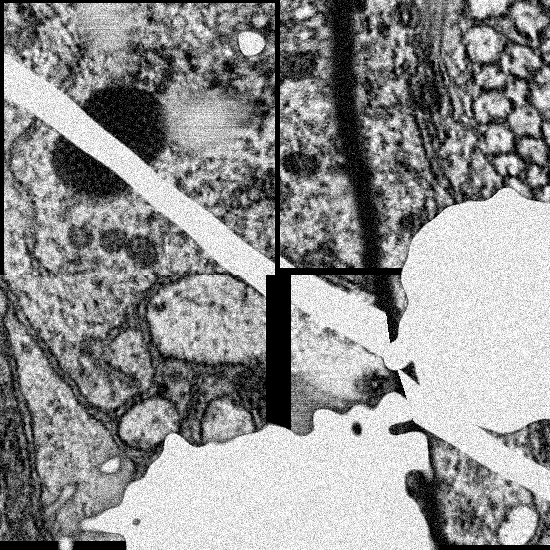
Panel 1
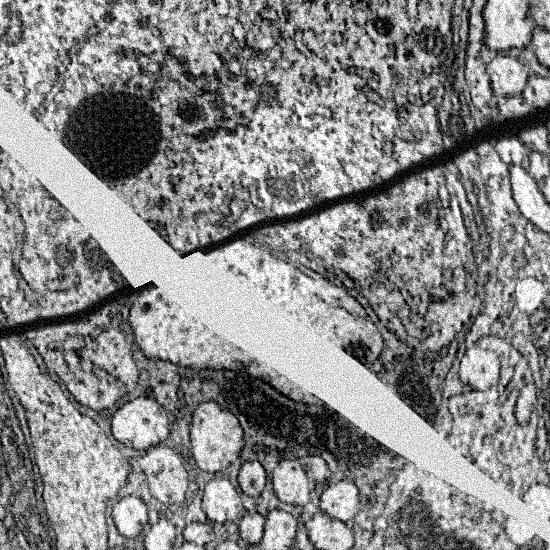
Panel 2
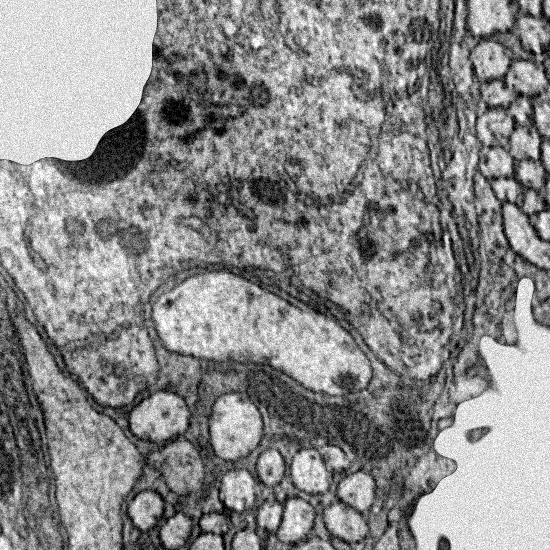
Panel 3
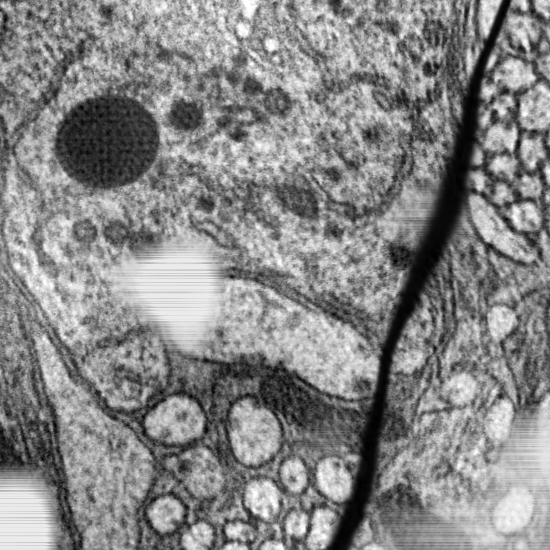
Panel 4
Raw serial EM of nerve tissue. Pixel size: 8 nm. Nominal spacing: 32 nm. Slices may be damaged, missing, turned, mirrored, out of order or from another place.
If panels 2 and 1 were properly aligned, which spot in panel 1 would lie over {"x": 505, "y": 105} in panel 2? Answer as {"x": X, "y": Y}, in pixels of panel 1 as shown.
{"x": 480, "y": 74}

